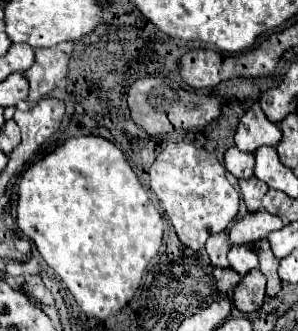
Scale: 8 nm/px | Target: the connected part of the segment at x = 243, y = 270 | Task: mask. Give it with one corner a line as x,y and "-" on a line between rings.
234,245
228,253
228,261
230,267
236,269
236,273
240,275
246,275
258,267
258,255
250,245

